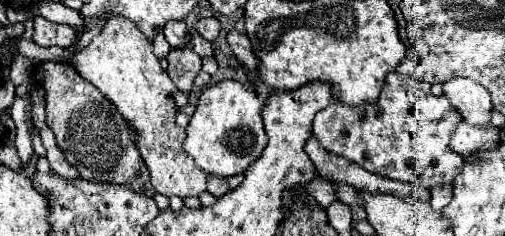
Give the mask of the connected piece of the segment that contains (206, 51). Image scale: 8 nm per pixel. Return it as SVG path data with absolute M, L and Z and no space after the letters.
M199 33L193 35L193 51L199 57L213 57L213 45L207 39L203 39Z

